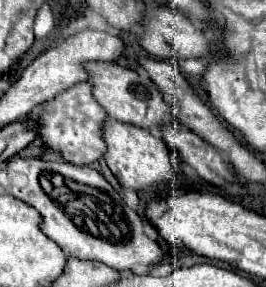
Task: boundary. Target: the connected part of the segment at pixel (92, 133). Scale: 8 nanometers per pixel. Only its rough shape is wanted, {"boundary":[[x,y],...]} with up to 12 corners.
{"boundary":[[80,82],[38,104],[26,124],[64,162],[106,152],[108,114]]}

